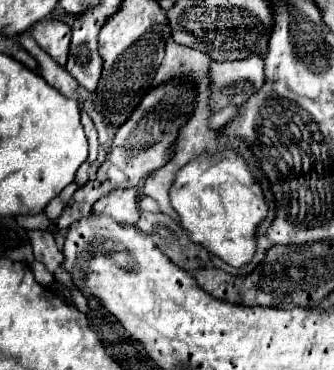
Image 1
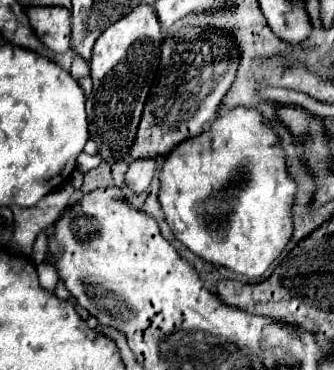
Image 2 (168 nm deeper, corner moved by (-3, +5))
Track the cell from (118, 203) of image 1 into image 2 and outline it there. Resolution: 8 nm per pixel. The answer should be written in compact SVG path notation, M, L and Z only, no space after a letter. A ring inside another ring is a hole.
M158 157L134 159L126 173L126 185L134 191L146 191L152 181L152 175L156 171L156 163L158 163Z

